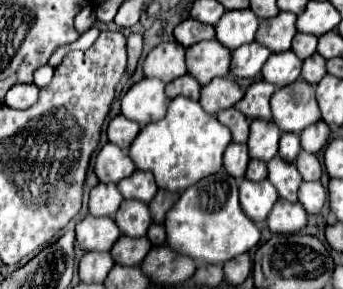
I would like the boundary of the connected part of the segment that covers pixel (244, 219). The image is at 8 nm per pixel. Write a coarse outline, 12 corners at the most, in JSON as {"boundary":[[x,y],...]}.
{"boundary":[[225,171],[185,189],[167,245],[219,265],[247,253],[259,227]]}

